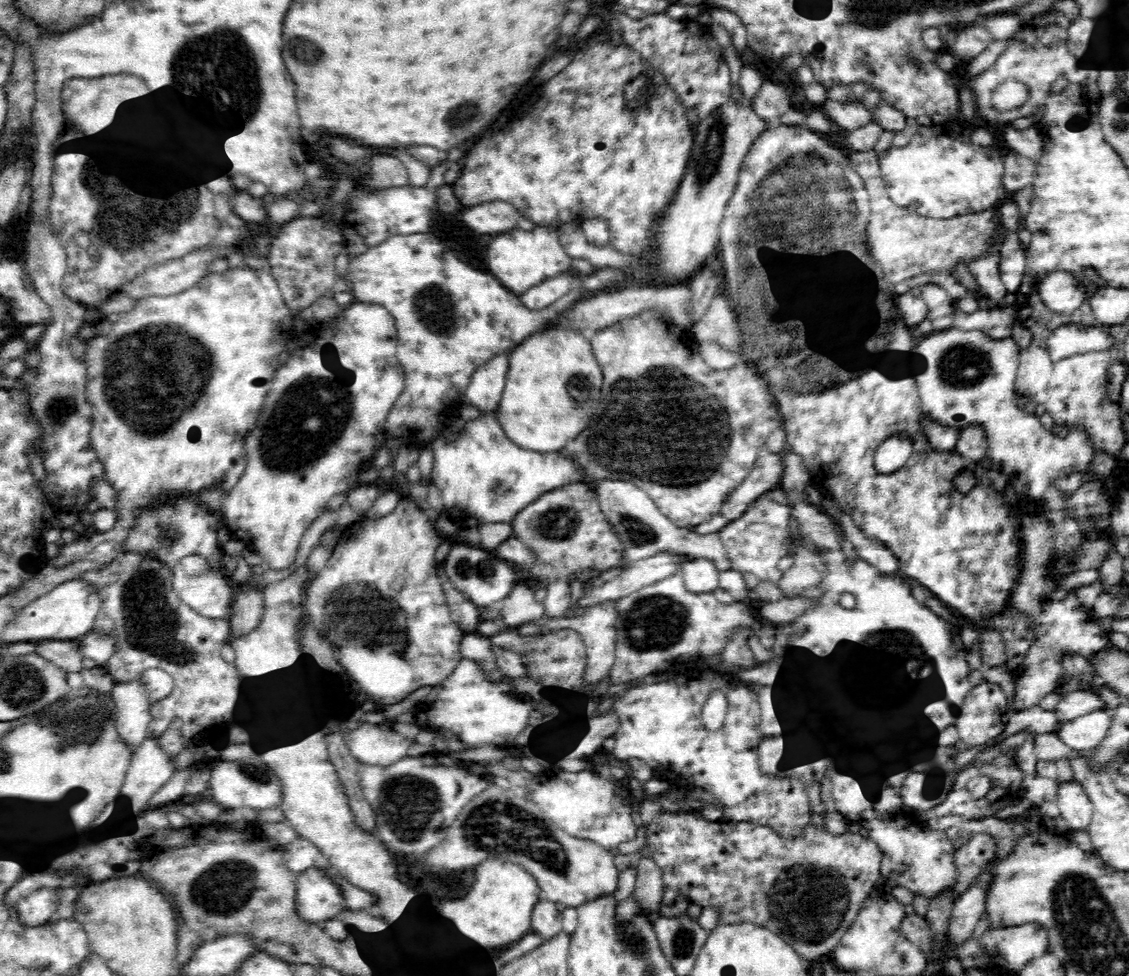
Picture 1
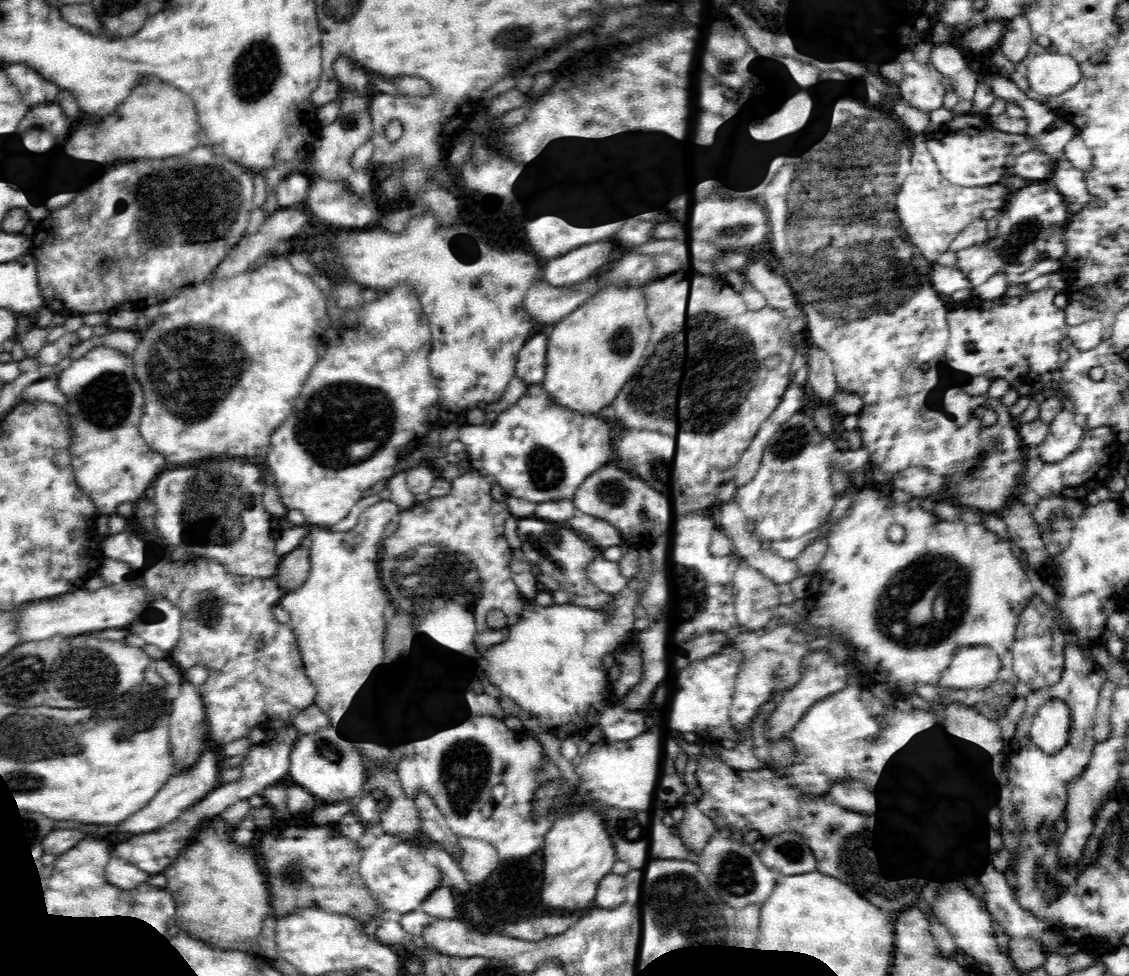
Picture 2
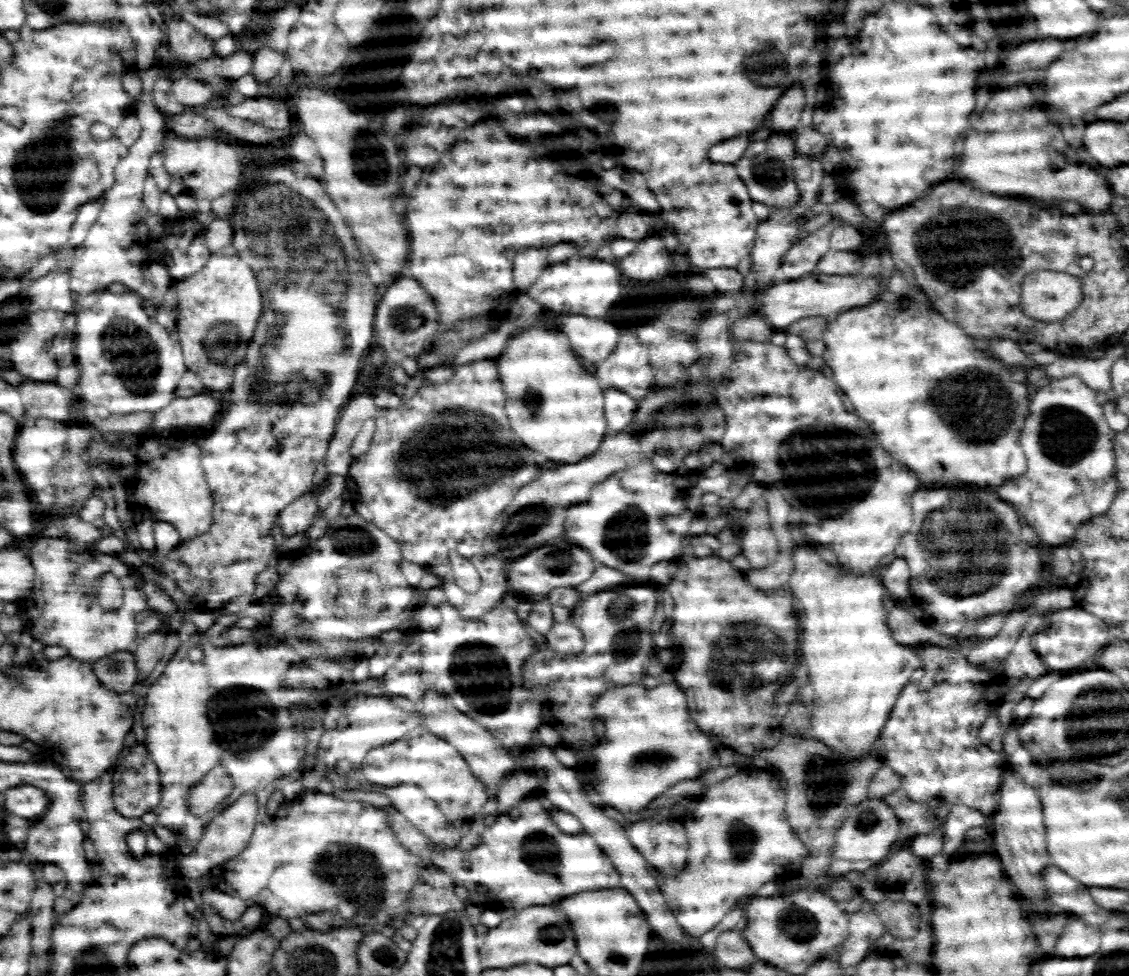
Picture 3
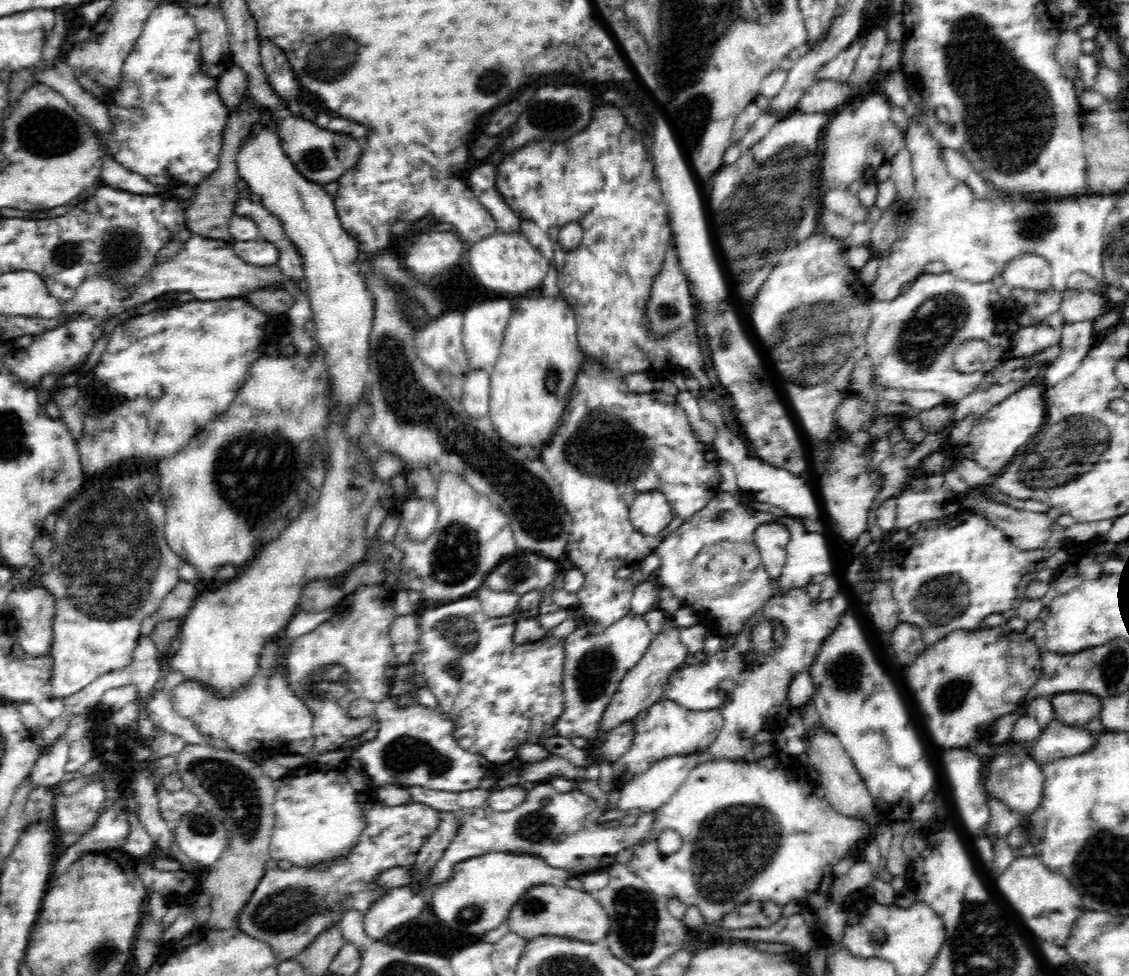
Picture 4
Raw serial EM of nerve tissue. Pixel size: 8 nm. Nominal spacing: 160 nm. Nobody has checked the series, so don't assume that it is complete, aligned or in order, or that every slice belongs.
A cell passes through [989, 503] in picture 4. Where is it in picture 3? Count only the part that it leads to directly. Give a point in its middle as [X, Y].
[7, 576]

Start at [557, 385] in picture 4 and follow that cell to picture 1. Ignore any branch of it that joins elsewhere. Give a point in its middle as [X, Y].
[551, 386]

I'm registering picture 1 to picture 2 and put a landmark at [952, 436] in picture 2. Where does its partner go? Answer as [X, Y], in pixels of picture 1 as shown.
[930, 509]

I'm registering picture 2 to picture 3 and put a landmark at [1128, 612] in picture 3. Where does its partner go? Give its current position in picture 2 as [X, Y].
[58, 583]

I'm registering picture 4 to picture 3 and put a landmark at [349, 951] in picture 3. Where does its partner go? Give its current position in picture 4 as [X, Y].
[737, 925]

